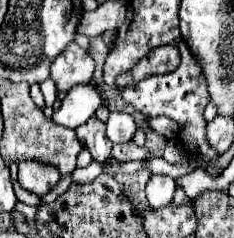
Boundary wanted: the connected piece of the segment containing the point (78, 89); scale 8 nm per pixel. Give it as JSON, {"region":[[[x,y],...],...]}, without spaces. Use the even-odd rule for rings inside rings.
{"region":[[[94,84],[72,86],[64,96],[62,106],[54,112],[52,120],[66,128],[78,128],[96,112],[100,104],[102,104],[102,98]]]}

